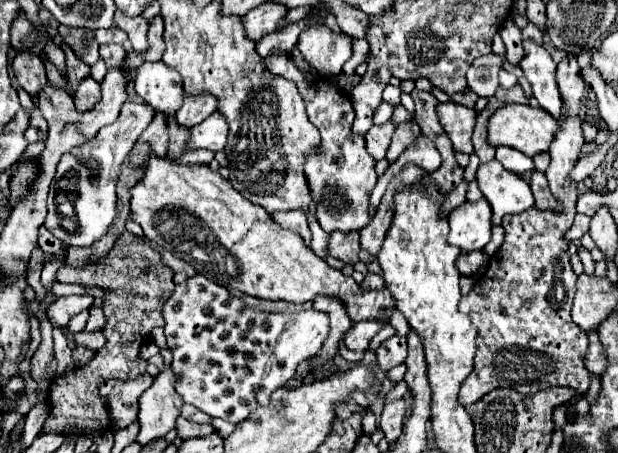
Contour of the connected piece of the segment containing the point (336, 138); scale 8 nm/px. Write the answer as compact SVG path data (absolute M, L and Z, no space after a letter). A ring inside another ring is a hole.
M273 50L267 58L263 58L263 62L271 74L283 76L297 84L297 90L307 106L307 116L321 134L321 144L317 154L307 154L305 158L305 180L309 182L311 196L319 200L315 208L317 222L325 232L361 230L363 226L369 224L367 208L369 208L369 196L377 184L377 174L375 174L375 160L365 150L363 136L351 130L355 114L349 96L345 96L345 92L327 78L307 82L307 78L295 66L293 58L287 52Z

